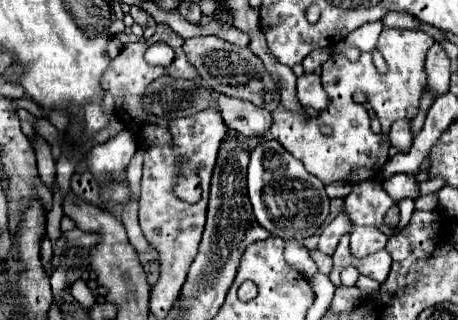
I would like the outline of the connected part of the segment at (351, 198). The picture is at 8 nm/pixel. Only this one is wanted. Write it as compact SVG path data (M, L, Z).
M377 180L353 184L351 194L345 198L345 208L357 226L375 226L381 228L381 232L385 232L387 236L395 232L395 228L389 228L385 224L385 216L393 204L395 202Z

